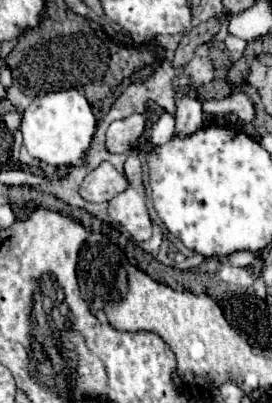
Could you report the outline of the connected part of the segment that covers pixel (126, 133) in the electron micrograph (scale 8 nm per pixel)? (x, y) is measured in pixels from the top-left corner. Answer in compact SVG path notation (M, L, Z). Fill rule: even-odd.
M134 114L130 118L124 118L122 122L112 122L106 130L106 150L110 154L130 152L144 132L144 122L144 114Z

